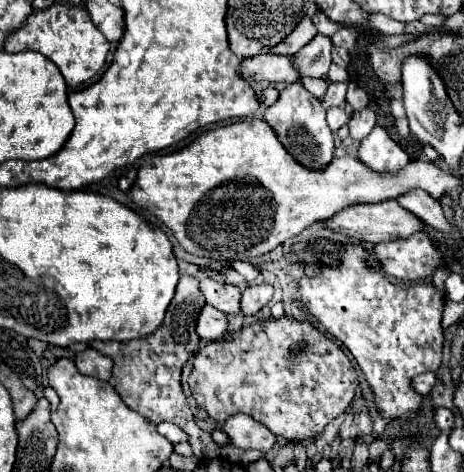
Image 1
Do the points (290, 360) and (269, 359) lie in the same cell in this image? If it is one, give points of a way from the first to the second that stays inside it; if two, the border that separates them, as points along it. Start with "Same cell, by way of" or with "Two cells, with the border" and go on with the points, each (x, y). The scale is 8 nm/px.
Same cell, by way of (280, 360)

